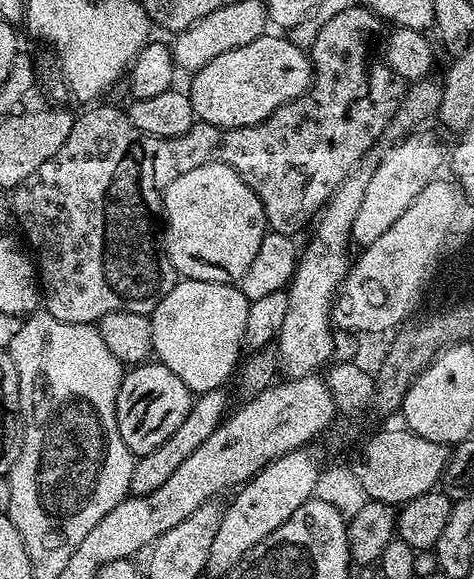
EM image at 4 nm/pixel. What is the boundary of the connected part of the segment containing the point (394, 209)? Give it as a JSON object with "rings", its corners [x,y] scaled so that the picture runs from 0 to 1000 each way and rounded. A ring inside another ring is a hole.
{"rings":[[[873,225],[854,233],[831,249],[831,254],[812,263],[793,290],[783,292],[768,328],[766,351],[759,352],[759,364],[751,366],[738,396],[749,427],[770,428],[785,421],[785,415],[810,408],[810,401],[819,401],[819,394],[928,297],[924,294],[930,283],[935,287],[941,266],[939,263],[935,266],[924,250],[911,249],[905,235],[890,228],[895,226]]]}

